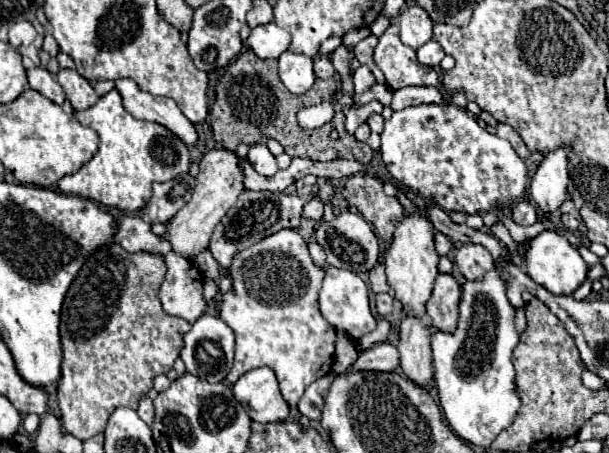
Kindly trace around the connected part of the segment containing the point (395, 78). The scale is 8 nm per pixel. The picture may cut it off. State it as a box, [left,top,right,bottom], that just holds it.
[373,24,439,90]

